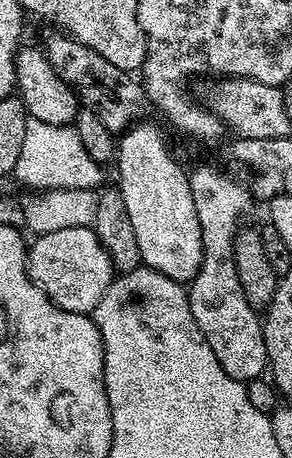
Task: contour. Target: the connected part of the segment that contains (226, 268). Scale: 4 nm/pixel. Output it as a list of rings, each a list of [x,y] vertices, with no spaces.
[[[200,165],[188,173],[190,191],[194,195],[194,211],[198,211],[198,227],[202,227],[202,267],[198,275],[187,286],[190,311],[194,315],[194,323],[198,323],[198,331],[210,343],[210,351],[214,351],[214,359],[222,363],[222,371],[230,375],[230,379],[238,379],[245,383],[256,378],[263,378],[268,369],[268,356],[264,342],[264,326],[262,317],[246,299],[242,291],[242,283],[238,283],[238,267],[234,263],[234,243],[236,235],[242,228],[244,216],[248,208],[254,204],[254,198],[247,184],[235,181],[228,173],[215,169],[212,165]]]

